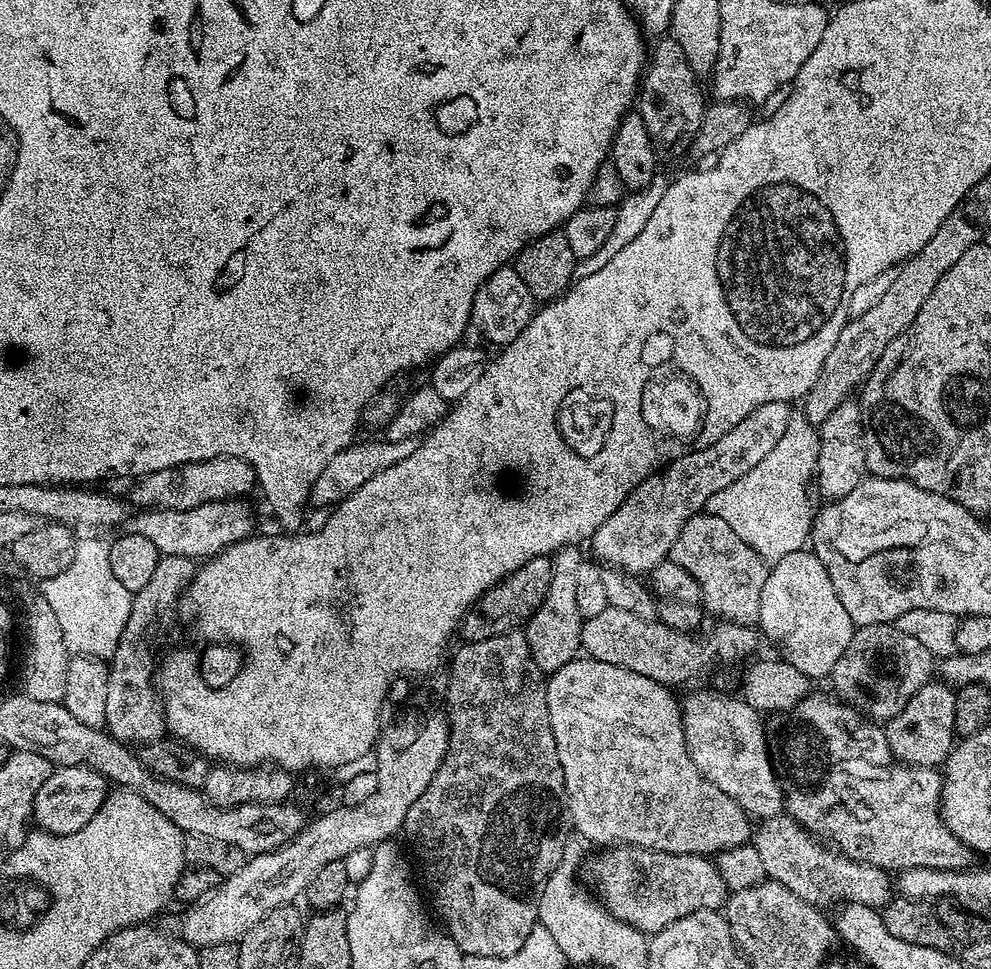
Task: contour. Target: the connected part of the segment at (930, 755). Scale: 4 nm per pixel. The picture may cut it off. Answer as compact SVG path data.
M930 682L902 706L902 714L898 714L893 720L887 721L886 731L888 734L888 745L893 757L899 763L909 765L913 768L936 768L943 765L954 747L954 739L957 735L954 714L956 713L956 692L943 682Z

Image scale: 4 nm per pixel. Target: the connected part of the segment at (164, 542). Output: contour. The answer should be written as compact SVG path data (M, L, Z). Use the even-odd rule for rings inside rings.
M247 499L219 500L206 502L202 506L194 506L190 510L166 510L154 508L140 510L129 515L122 528L125 533L140 534L147 538L160 552L161 557L168 556L200 556L207 558L217 556L222 550L242 542L253 535L256 520L252 517L252 508Z

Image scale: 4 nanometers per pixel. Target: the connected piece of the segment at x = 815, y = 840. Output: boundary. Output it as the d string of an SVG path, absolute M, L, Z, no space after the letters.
M787 814L761 819L754 832L754 845L759 857L762 858L764 875L767 879L776 880L782 886L786 886L790 890L790 894L798 894L798 898L802 898L802 902L815 904L821 910L827 909L827 904L836 904L835 906L861 904L880 910L889 900L893 899L894 880L893 877L892 880L888 877L891 875L885 869L851 860L849 856L844 855L835 847L829 846L820 837L812 835L807 828L801 826Z

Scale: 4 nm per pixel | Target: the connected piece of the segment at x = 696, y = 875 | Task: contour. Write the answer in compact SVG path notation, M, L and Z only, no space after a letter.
M633 844L608 846L597 852L600 853L588 864L588 872L592 875L591 887L595 895L611 916L645 934L658 933L672 922L677 922L694 911L707 908L723 909L730 895L728 884L716 869L715 863L707 856L655 852L649 848L636 848Z

